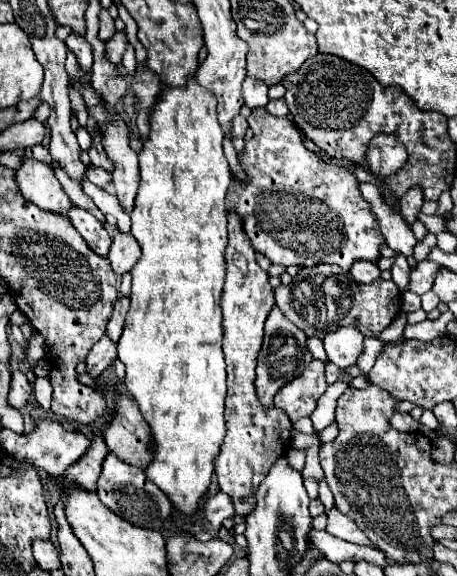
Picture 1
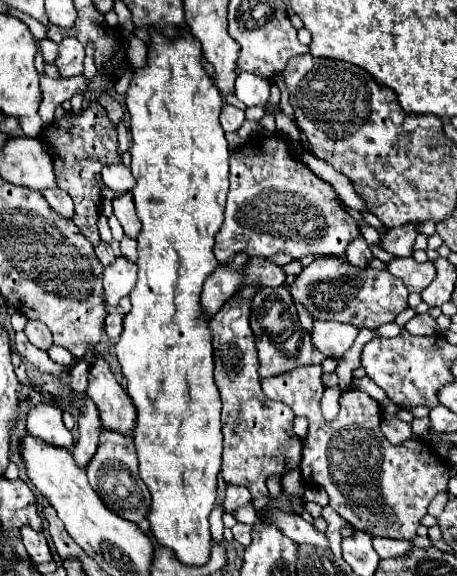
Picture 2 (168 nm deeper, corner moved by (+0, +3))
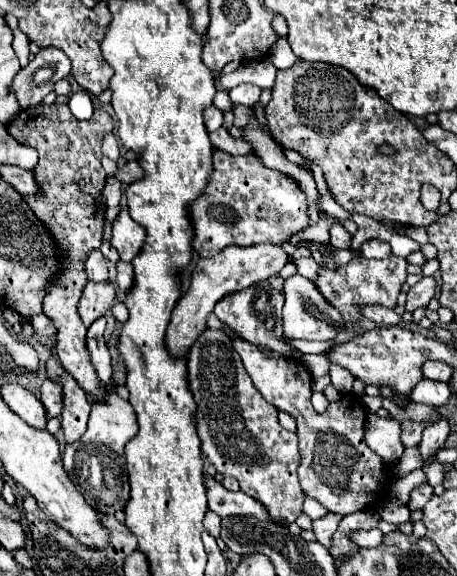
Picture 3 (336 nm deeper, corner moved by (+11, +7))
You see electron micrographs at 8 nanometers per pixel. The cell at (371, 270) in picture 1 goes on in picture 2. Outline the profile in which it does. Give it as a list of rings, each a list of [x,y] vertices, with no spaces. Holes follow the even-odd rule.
[[[356,238],[354,242],[350,242],[350,246],[348,246],[348,250],[346,250],[346,260],[348,260],[352,266],[356,266],[356,268],[366,268],[372,258],[374,258],[374,256],[372,256],[372,252],[370,252],[370,248],[368,248],[368,244],[366,244],[364,238]]]

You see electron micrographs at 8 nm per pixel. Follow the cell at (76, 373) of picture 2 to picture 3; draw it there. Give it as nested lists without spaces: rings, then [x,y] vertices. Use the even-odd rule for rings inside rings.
[[[45,380],[43,386],[39,388],[41,392],[41,404],[45,406],[47,410],[47,418],[57,418],[61,414],[61,408],[63,408],[63,402],[61,402],[61,386],[57,382],[49,382]]]

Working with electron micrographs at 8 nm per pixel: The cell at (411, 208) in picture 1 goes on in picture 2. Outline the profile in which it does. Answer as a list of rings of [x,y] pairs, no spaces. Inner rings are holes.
[[[416,222],[398,226],[394,230],[388,230],[386,236],[382,238],[382,248],[390,254],[396,256],[412,256],[412,248],[414,248],[414,240],[416,240]]]

